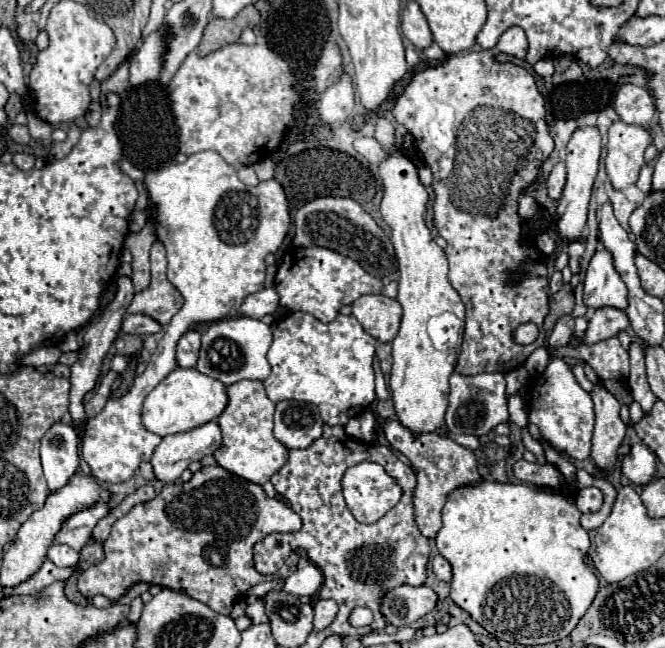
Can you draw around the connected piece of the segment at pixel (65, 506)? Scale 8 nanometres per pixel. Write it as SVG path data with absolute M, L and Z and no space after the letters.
M75 472L69 482L55 490L55 492L49 492L43 508L35 510L27 522L21 524L15 540L13 540L13 546L9 546L7 554L3 556L3 566L1 566L1 584L7 586L7 588L15 588L19 586L21 582L29 580L39 568L41 564L45 562L45 556L47 556L47 550L49 546L53 544L53 538L55 534L61 530L61 526L65 524L65 520L69 516L73 516L75 512L81 512L81 510L87 510L99 502L107 502L111 504L115 500L115 494L111 490L107 490L105 486L97 484L91 476L83 474L83 472Z

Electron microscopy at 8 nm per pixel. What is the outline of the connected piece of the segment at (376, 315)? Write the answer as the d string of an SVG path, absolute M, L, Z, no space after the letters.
M363 294L353 302L353 316L375 340L391 342L399 330L401 306L383 294Z

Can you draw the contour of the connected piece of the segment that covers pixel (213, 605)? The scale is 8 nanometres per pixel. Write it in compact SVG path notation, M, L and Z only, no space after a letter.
M203 466L199 472L193 474L189 482L177 480L173 484L165 484L159 496L155 496L151 502L133 506L129 514L125 514L113 524L109 538L103 542L105 558L99 564L89 566L87 570L81 572L79 592L87 600L91 600L97 594L103 594L115 602L133 584L147 582L147 584L157 584L161 588L185 592L193 600L207 604L211 610L219 614L231 614L231 606L241 596L241 592L265 580L279 580L279 578L285 580L297 568L299 556L291 554L285 560L283 568L279 568L275 574L269 576L259 574L253 568L253 554L251 554L253 544L265 538L267 534L295 532L299 526L301 526L299 516L279 498L267 498L259 484L233 476L221 466Z

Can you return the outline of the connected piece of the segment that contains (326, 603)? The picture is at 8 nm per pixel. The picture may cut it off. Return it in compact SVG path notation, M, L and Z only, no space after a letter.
M317 600L315 602L315 620L313 620L313 632L325 630L337 616L337 604L333 600Z

